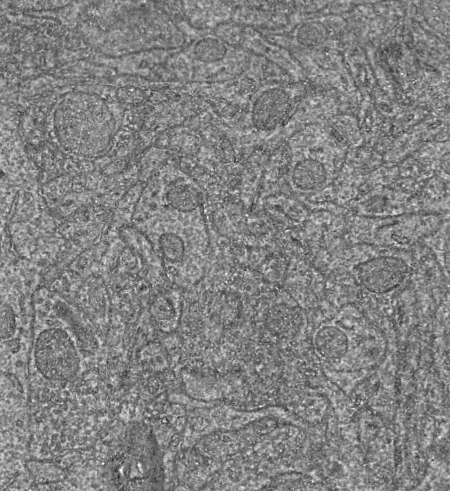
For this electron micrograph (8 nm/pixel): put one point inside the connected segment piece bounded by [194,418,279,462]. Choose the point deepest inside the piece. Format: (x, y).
(220, 445)

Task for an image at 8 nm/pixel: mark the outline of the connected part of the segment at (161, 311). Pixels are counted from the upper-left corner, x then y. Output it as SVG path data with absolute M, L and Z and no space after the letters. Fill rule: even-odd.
M173 286L164 293L153 296L150 313L157 328L164 334L176 332L182 313L183 290Z

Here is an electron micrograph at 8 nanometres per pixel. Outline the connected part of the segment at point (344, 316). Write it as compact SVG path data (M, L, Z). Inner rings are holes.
M350 302L340 308L333 318L315 327L311 343L321 364L336 371L373 369L382 361L387 348L387 340L382 331Z

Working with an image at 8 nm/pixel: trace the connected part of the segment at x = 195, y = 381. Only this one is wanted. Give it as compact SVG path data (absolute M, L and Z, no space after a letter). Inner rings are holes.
M186 368L181 371L181 381L182 390L191 398L201 401L223 401L223 397L243 386L241 374L197 374Z

